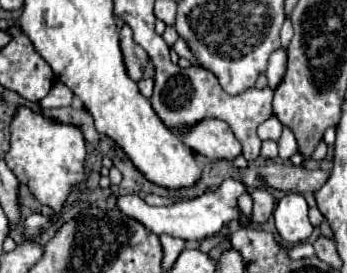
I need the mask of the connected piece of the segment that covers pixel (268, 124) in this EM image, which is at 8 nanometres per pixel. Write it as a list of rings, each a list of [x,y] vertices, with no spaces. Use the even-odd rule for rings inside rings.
[[[271,116],[257,128],[257,134],[261,140],[279,140],[281,130],[283,130],[283,124],[277,120],[277,116]]]

